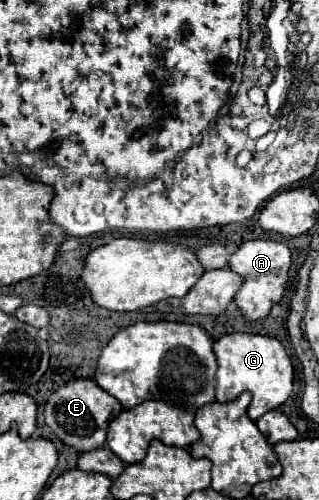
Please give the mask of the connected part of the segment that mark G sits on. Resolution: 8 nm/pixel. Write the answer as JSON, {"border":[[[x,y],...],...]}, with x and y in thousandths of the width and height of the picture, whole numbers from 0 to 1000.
{"border":[[[702,668],[671,684],[671,704],[683,716],[683,744],[677,744],[677,800],[715,804],[752,792],[759,784],[790,788],[790,804],[777,812],[777,832],[809,840],[834,824],[884,812],[903,792],[915,788],[922,764],[922,736],[915,720],[897,708],[884,684],[859,672],[821,668]]]}

